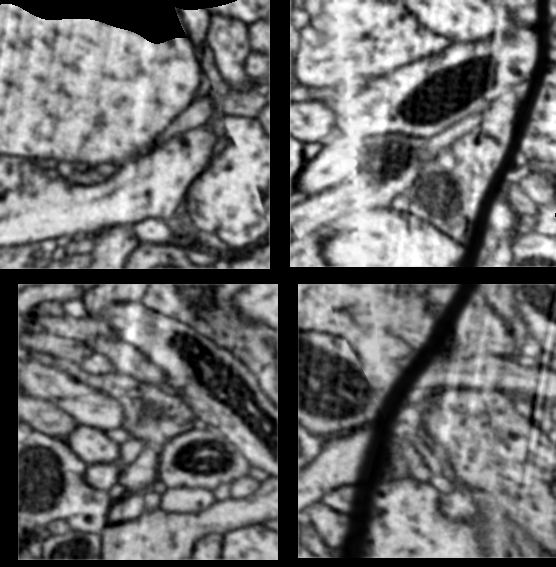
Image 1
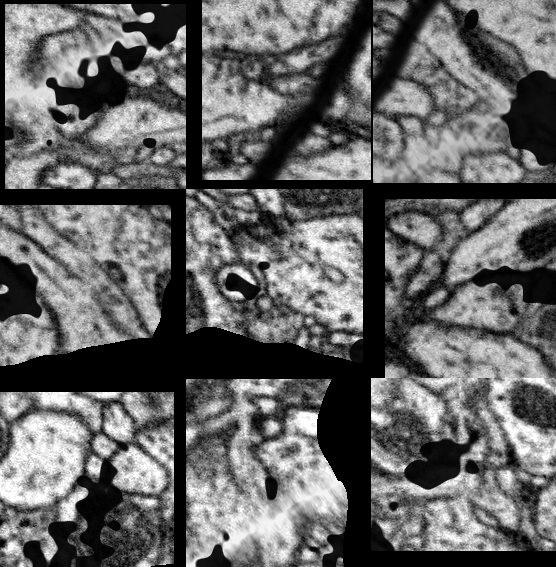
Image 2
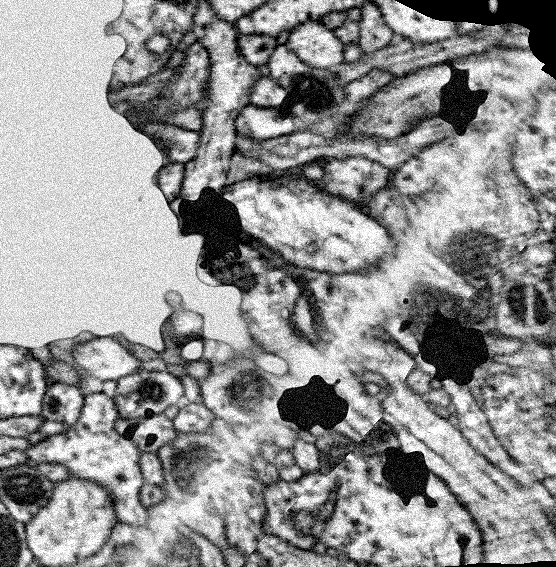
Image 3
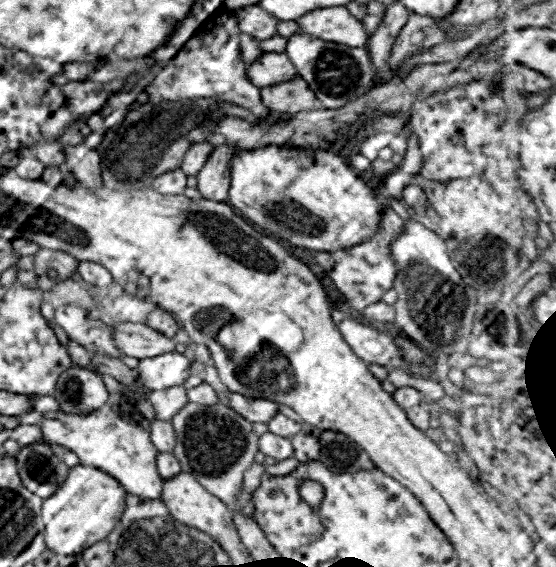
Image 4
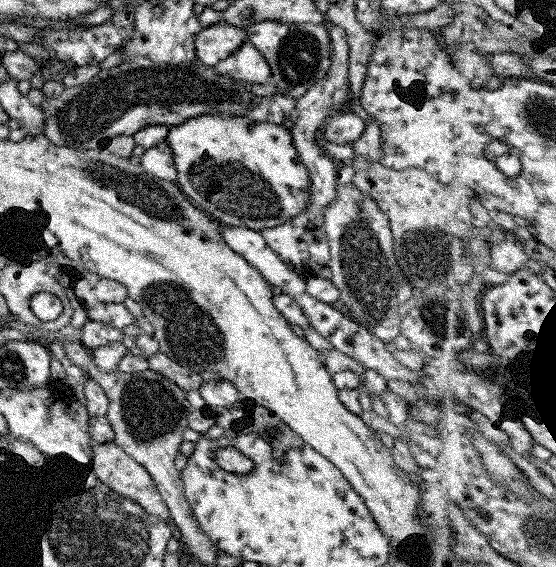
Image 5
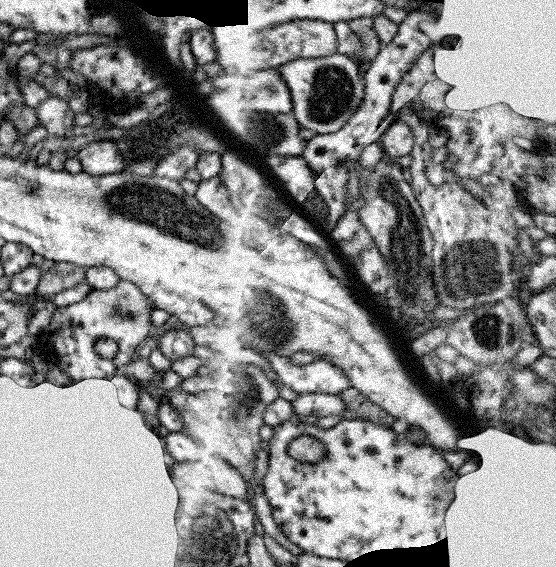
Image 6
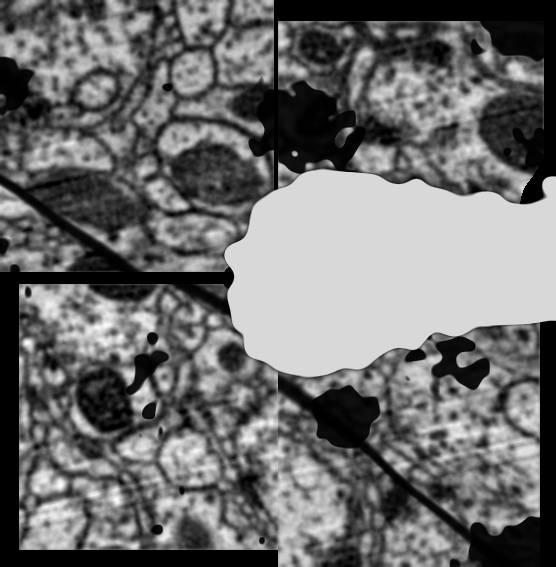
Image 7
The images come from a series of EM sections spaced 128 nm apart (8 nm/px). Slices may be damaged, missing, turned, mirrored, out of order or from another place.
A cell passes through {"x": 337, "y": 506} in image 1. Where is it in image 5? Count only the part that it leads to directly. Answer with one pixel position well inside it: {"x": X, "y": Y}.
{"x": 162, "y": 364}

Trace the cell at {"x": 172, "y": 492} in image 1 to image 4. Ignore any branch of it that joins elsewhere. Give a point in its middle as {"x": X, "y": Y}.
{"x": 168, "y": 403}

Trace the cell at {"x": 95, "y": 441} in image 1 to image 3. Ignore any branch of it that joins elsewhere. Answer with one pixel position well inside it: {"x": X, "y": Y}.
{"x": 63, "y": 402}

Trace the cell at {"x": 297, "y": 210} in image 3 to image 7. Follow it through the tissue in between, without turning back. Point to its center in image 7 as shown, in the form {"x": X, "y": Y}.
{"x": 223, "y": 171}

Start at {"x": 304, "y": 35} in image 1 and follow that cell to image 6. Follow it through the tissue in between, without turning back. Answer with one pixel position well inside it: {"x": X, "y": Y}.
{"x": 266, "y": 50}

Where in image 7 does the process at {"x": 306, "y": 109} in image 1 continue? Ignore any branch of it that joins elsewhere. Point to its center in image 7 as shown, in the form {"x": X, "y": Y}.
{"x": 194, "y": 71}

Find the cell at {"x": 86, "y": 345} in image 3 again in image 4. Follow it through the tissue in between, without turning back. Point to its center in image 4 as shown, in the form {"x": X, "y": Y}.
{"x": 133, "y": 340}

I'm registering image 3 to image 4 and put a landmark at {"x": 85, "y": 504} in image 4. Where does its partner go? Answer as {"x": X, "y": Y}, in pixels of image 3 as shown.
{"x": 66, "y": 525}

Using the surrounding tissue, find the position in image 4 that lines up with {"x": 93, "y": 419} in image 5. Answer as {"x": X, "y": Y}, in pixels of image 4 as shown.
{"x": 157, "y": 449}

